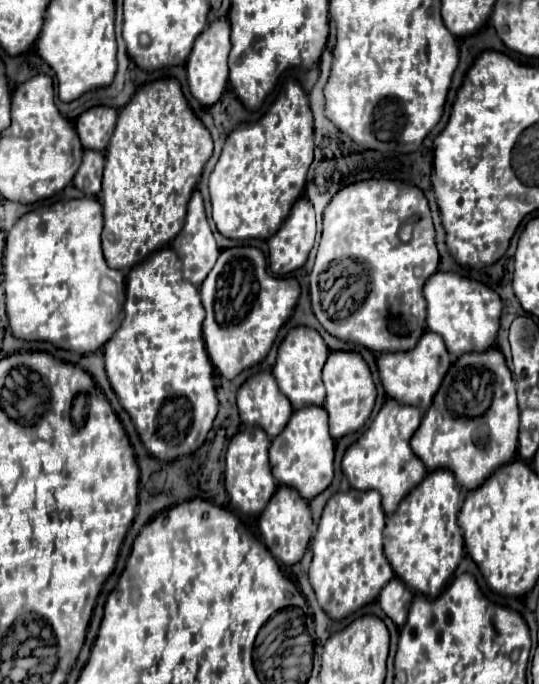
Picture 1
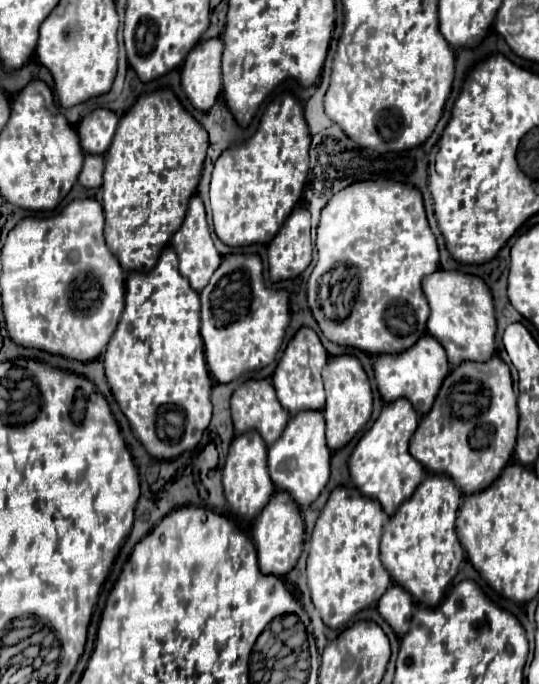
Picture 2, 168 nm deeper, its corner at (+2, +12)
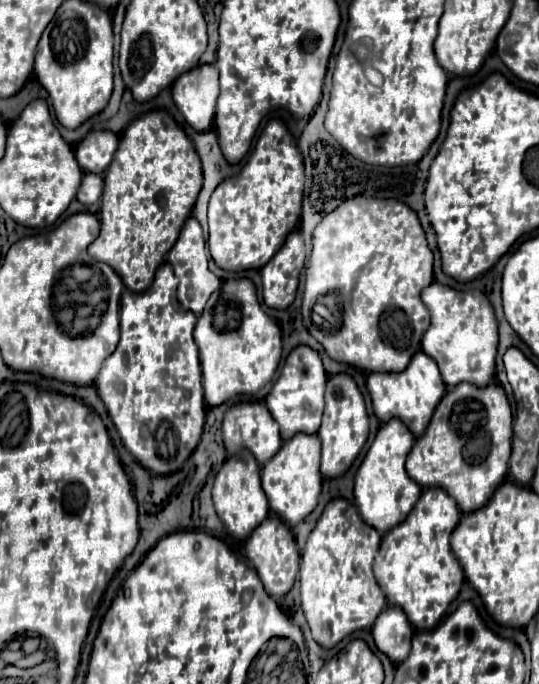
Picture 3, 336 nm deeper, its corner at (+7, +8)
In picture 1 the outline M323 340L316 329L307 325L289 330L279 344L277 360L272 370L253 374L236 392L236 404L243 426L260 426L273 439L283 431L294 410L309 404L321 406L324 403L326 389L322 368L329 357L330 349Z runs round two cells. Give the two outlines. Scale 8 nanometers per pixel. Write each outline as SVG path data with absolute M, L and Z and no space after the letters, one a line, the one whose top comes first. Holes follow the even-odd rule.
M299 325L289 330L289 333L277 350L277 360L272 367L273 376L283 392L291 402L294 410L304 408L309 404L321 406L326 398L326 389L322 379L322 368L329 357L329 347L323 341L321 334L313 327Z
M267 370L253 374L241 384L236 392L236 404L243 426L260 426L272 439L283 431L294 412L272 371Z

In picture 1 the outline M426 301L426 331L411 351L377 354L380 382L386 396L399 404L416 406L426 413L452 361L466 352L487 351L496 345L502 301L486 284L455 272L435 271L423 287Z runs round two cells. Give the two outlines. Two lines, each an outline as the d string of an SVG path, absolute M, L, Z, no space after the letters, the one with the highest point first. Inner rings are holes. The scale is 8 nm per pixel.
M435 271L423 287L426 301L426 329L443 338L445 347L455 358L466 352L487 351L496 345L500 329L502 301L499 293L486 284L455 272Z
M428 329L424 331L422 339L419 339L419 343L411 351L383 352L378 353L376 358L380 382L385 388L386 396L393 398L399 404L416 406L422 414L429 409L447 369L455 359L454 355L447 351L443 338Z

